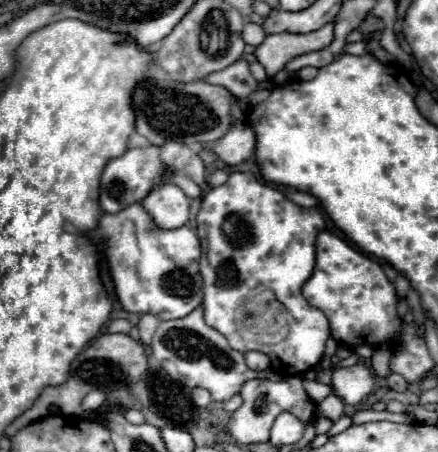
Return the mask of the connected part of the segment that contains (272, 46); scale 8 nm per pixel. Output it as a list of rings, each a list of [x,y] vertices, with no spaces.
[[[328,23],[312,33],[274,33],[266,35],[264,43],[256,47],[254,55],[264,65],[268,77],[274,77],[284,65],[304,53],[320,51],[334,39],[334,25]]]

